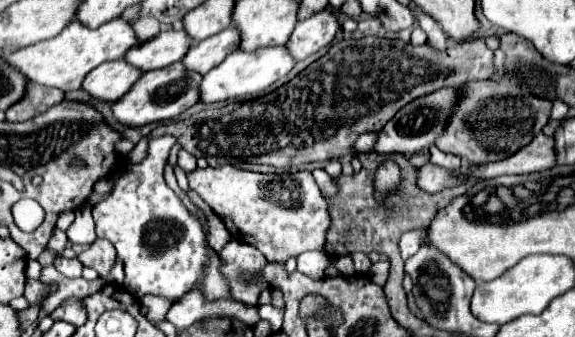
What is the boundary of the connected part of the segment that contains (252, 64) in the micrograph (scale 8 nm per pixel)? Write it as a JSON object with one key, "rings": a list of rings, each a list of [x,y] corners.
{"rings":[[[284,45],[262,47],[252,53],[234,51],[216,69],[206,73],[206,77],[200,83],[200,101],[202,103],[216,103],[258,99],[264,96],[266,89],[272,83],[286,77],[294,65],[296,65],[296,59],[288,53],[288,49]]]}

